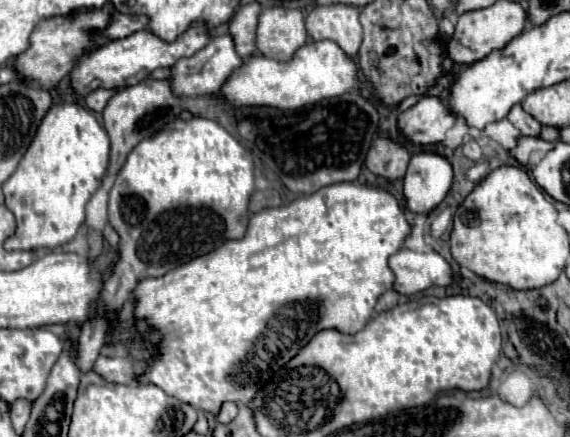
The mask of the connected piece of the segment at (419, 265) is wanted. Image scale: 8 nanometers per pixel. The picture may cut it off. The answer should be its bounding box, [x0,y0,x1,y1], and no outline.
[389,249,453,295]

